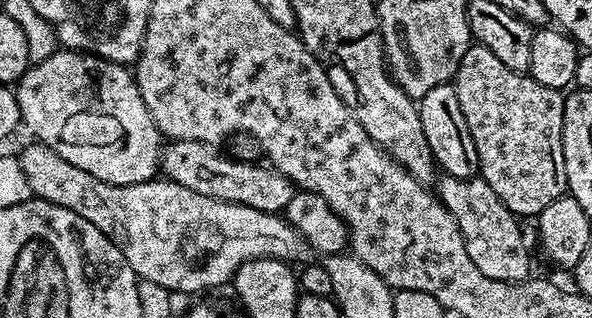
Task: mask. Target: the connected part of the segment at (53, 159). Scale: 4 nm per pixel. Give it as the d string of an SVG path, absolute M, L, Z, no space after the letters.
M35 140L32 143L32 146L25 147L17 154L21 172L25 172L25 180L29 180L32 195L61 208L69 208L69 212L77 212L77 216L89 220L93 228L97 228L122 252L138 279L153 280L153 284L161 284L161 288L172 292L180 290L183 294L195 294L198 290L211 290L226 282L228 285L234 279L237 268L254 258L276 258L288 264L307 264L312 261L311 245L305 236L301 236L301 232L297 232L297 228L287 223L282 213L270 214L241 204L210 199L166 176L156 176L148 182L128 186L109 184L61 160L57 152L42 142Z

